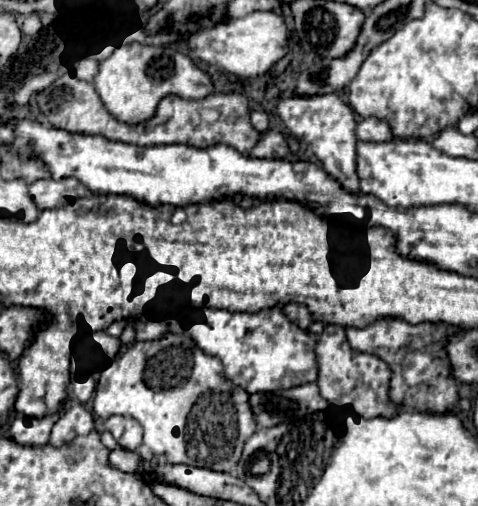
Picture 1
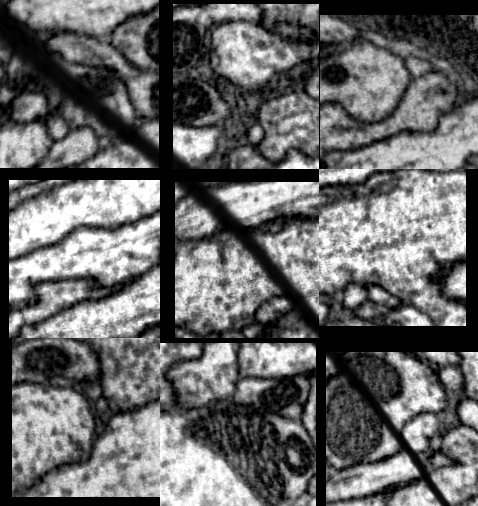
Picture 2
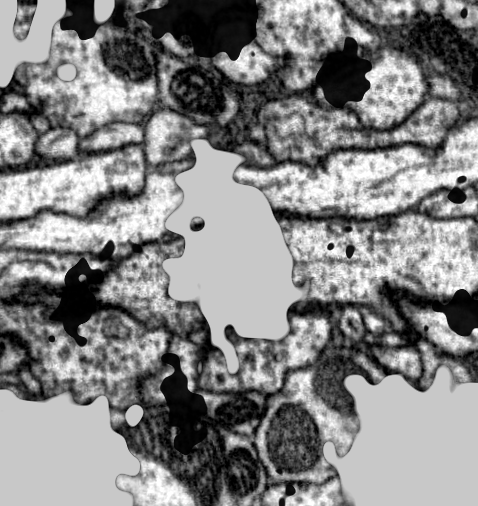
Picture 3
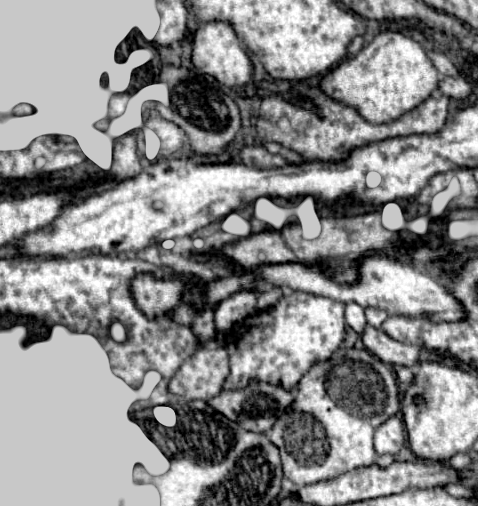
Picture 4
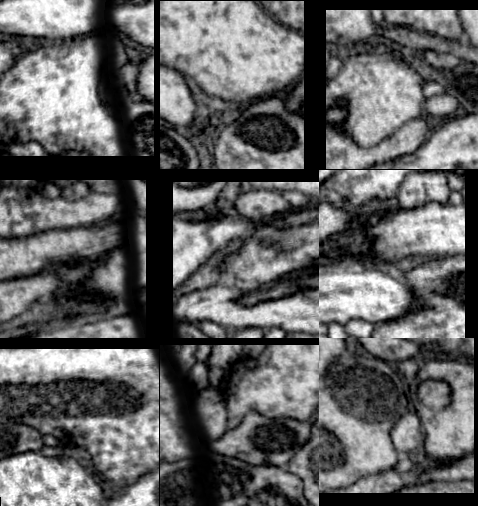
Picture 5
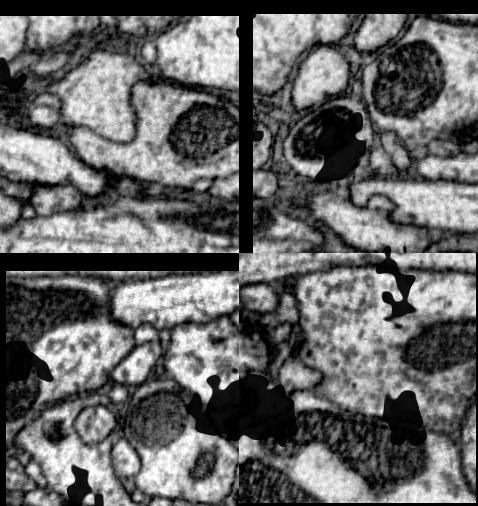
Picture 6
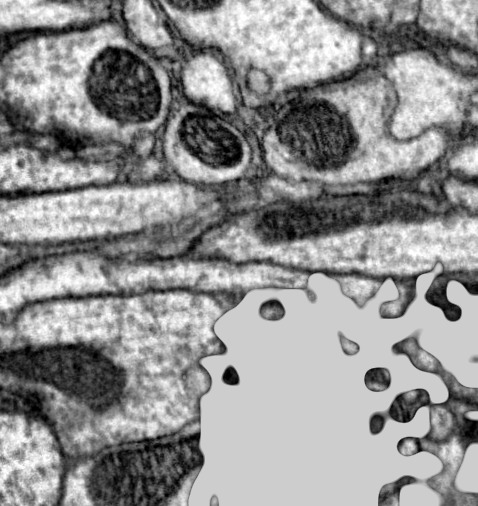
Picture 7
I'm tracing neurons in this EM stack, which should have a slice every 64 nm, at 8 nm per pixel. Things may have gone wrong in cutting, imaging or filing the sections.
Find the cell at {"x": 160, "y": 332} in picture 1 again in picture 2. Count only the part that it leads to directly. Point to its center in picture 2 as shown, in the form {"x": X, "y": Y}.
{"x": 367, "y": 310}

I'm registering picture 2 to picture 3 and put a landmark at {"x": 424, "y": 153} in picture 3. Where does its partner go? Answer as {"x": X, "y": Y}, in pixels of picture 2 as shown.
{"x": 423, "y": 136}

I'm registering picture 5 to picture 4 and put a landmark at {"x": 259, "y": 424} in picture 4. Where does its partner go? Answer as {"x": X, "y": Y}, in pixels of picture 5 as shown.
{"x": 269, "y": 462}

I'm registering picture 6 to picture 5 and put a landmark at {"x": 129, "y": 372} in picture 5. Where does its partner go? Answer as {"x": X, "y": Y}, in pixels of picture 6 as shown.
{"x": 426, "y": 320}

